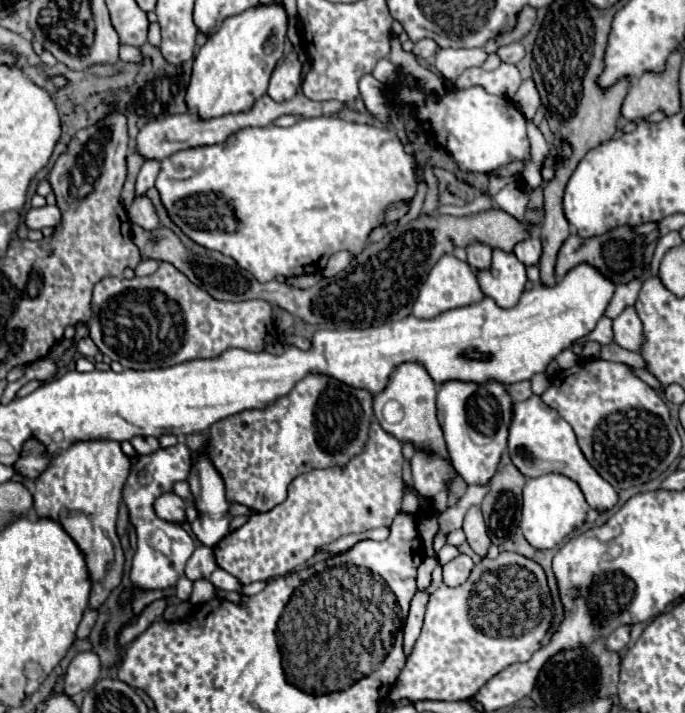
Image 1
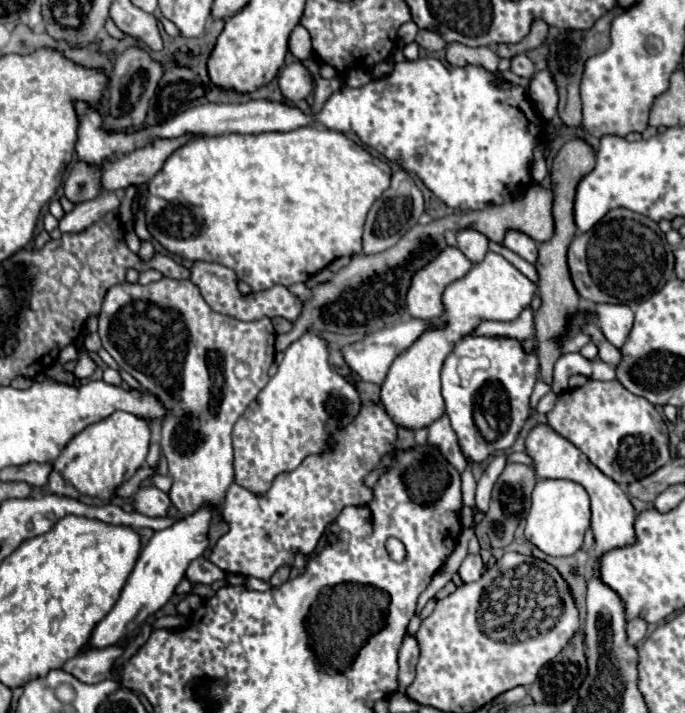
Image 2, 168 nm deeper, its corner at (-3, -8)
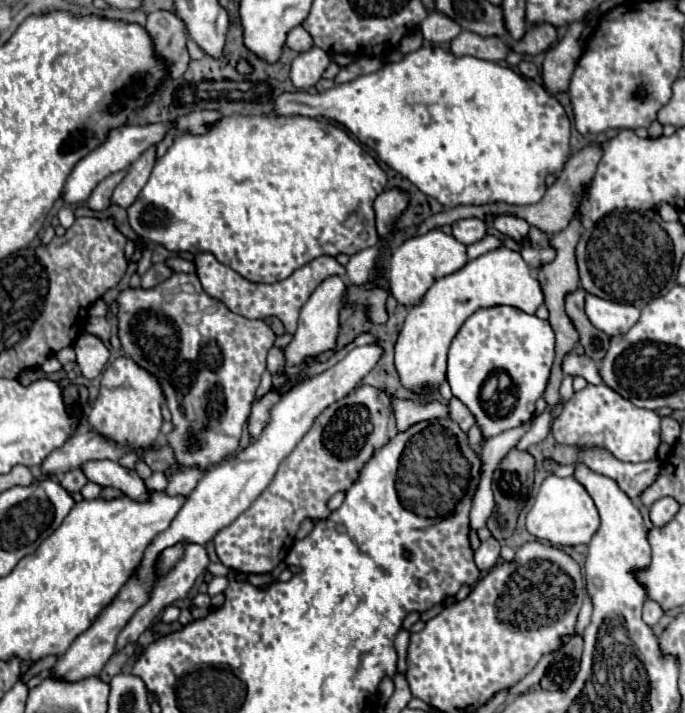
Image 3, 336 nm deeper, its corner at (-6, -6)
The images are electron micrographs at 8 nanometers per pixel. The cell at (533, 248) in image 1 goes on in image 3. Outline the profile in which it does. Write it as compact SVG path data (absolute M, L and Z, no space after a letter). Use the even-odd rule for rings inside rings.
M502 214L494 220L494 228L498 232L502 232L504 236L512 238L514 242L528 242L530 240L530 226L526 220L516 218L516 216L508 216Z

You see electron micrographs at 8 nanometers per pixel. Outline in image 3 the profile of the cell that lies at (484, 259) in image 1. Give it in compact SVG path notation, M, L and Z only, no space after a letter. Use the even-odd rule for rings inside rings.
M468 218L462 222L452 224L452 234L458 242L470 246L474 242L480 242L486 236L486 224L478 218Z

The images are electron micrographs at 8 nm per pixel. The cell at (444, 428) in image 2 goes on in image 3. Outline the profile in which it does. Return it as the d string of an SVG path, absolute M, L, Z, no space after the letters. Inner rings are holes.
M452 398L448 402L448 408L450 408L450 414L448 414L450 420L454 420L462 430L474 426L474 418L470 418L470 412L466 410L466 406L462 406L462 402L458 402L456 398Z

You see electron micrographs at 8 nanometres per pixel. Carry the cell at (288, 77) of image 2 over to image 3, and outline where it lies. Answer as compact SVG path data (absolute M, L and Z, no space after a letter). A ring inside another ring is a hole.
M316 46L298 54L290 64L290 80L298 90L312 88L320 78L326 66L330 64L330 56Z

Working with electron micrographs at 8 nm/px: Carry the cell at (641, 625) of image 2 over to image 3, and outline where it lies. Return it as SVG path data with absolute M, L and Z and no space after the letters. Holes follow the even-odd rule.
M646 600L644 602L644 610L642 610L642 620L648 624L648 626L654 626L660 618L662 618L662 608L654 602L654 600Z

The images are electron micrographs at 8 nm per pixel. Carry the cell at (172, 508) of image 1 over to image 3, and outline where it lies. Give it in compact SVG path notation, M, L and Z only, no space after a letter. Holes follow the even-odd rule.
M110 460L86 462L82 466L82 470L90 482L96 482L100 486L118 488L134 502L148 502L150 500L152 490L144 484L144 480L136 474L136 470L128 470L128 468L120 466L118 462L110 462Z

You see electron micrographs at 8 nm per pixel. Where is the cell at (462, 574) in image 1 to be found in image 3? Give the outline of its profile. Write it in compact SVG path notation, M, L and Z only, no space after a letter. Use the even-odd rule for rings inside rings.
M488 538L480 544L480 548L474 552L474 562L478 570L484 574L488 572L500 558L500 544L494 538Z

